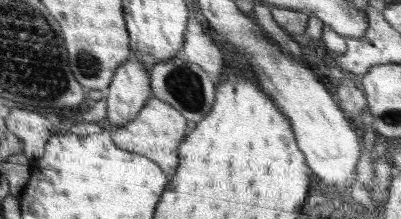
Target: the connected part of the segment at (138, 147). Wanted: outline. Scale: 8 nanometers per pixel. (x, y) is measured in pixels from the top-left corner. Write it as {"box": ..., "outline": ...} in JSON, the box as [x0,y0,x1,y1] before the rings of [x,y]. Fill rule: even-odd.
{"box":[109,96,187,178],"outline":[[[151,96],[139,114],[125,126],[109,129],[113,134],[114,142],[127,152],[142,154],[156,162],[171,178],[175,175],[178,165],[178,146],[186,137],[187,119],[174,107],[159,98]]]}

